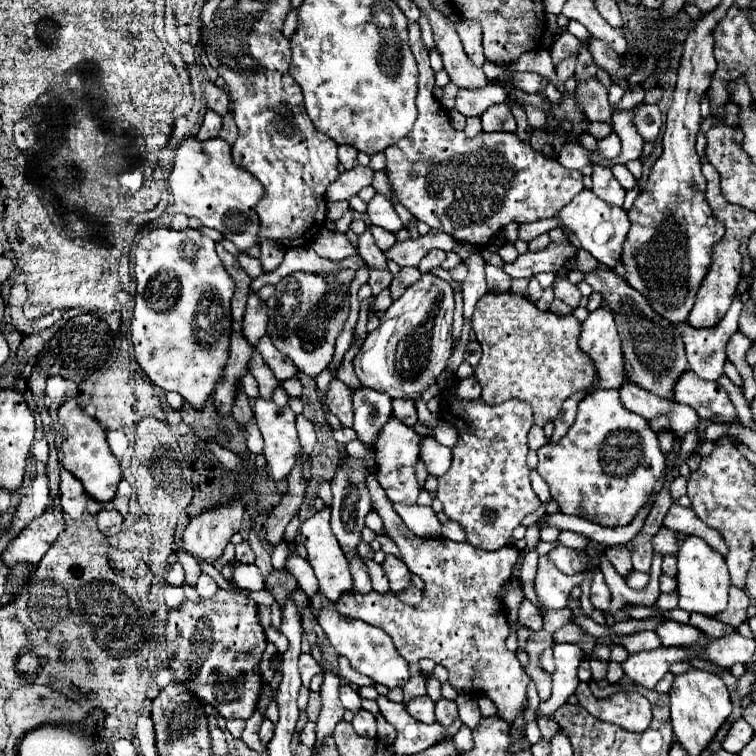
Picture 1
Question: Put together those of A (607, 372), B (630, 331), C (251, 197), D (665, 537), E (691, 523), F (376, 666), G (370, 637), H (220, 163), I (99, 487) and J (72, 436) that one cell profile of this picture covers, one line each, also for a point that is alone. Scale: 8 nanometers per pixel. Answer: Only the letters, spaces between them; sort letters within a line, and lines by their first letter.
A
B
C H
D
E
F G
I J

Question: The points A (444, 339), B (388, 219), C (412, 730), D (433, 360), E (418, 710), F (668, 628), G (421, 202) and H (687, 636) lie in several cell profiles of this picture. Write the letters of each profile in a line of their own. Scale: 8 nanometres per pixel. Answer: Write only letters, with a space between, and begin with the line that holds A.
A D
B
C
E
F H
G

